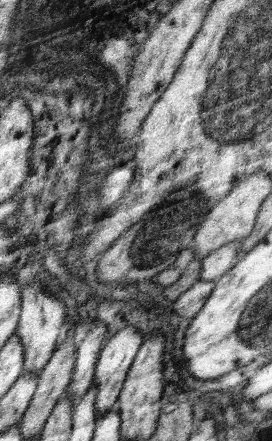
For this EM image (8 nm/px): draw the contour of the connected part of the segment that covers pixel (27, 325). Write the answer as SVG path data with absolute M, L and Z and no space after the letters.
M33 281L23 290L24 307L18 333L24 340L25 347L28 348L28 357L24 370L26 372L38 372L41 374L48 365L49 359L55 353L59 332L65 320L65 308L61 301L58 301L51 293L45 292L45 286L39 281Z

